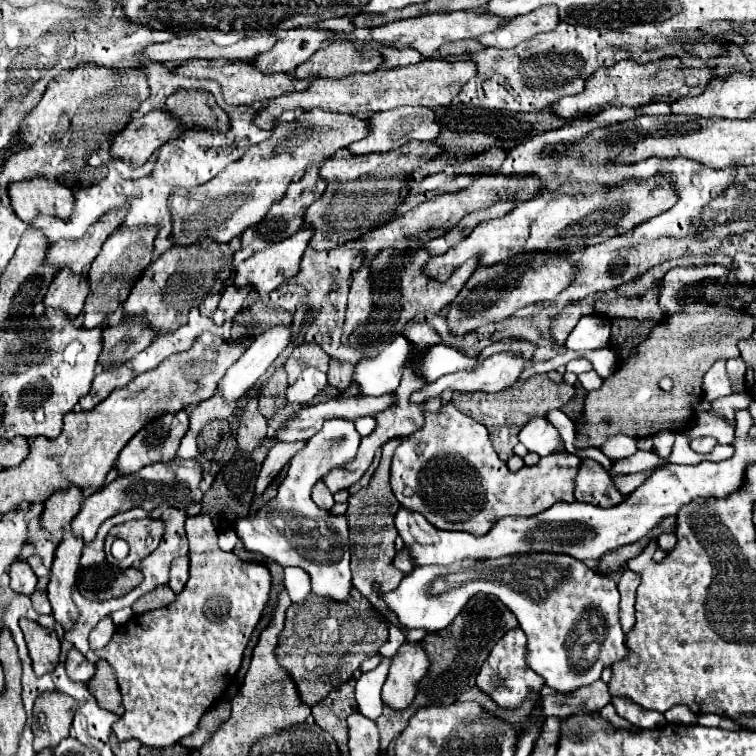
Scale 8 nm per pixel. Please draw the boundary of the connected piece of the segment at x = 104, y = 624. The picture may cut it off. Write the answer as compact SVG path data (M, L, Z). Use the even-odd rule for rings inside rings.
M104 617L104 619L92 629L92 633L90 633L90 649L92 649L92 651L102 649L102 647L110 641L110 637L112 637L114 631L116 631L116 627L114 627L112 619Z

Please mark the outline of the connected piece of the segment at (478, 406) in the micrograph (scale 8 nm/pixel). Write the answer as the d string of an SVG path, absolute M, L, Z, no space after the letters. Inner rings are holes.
M536 373L524 381L516 381L514 385L498 391L498 393L454 393L454 407L468 417L480 421L484 427L488 427L490 439L494 443L494 449L502 461L508 461L514 455L514 447L518 443L520 429L532 419L532 417L546 417L550 409L564 407L574 397L574 387L566 383L552 383L546 373Z

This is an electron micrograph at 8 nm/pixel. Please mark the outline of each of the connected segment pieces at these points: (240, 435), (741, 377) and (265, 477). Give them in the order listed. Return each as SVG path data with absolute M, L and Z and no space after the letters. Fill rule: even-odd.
M250 399L240 415L240 425L238 425L238 433L236 433L238 449L242 453L252 453L254 449L262 447L266 429L268 429L266 419L258 411L258 401Z
M738 357L738 359L728 359L728 361L726 361L726 373L728 373L728 379L732 381L734 393L746 392L746 370L746 364L742 361L742 357Z
M276 443L264 463L262 463L262 469L256 477L256 495L262 495L266 491L266 487L276 479L276 475L284 469L284 465L290 461L290 457L300 449L302 443Z

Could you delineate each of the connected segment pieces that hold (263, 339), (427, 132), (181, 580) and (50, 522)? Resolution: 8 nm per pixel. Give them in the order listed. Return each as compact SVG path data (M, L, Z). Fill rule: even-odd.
M278 327L258 335L248 345L244 355L220 379L218 391L222 393L224 401L234 403L242 395L246 395L246 391L256 385L256 381L268 371L272 361L282 353L288 343L290 327Z
M400 107L400 109L392 109L392 111L382 111L382 113L370 113L368 117L368 135L360 141L350 143L346 149L350 151L350 155L368 155L368 153L384 153L390 149L398 149L404 143L410 141L424 141L430 143L438 137L438 123L436 123L436 115L432 109L428 107Z
M180 557L176 561L172 561L172 569L170 569L170 587L174 593L180 593L186 585L190 577L190 559L188 557Z
M72 487L68 493L54 493L54 497L50 497L50 501L44 503L44 513L40 521L42 529L58 533L64 527L68 527L72 517L76 517L76 513L80 511L80 499L82 493L76 487Z

